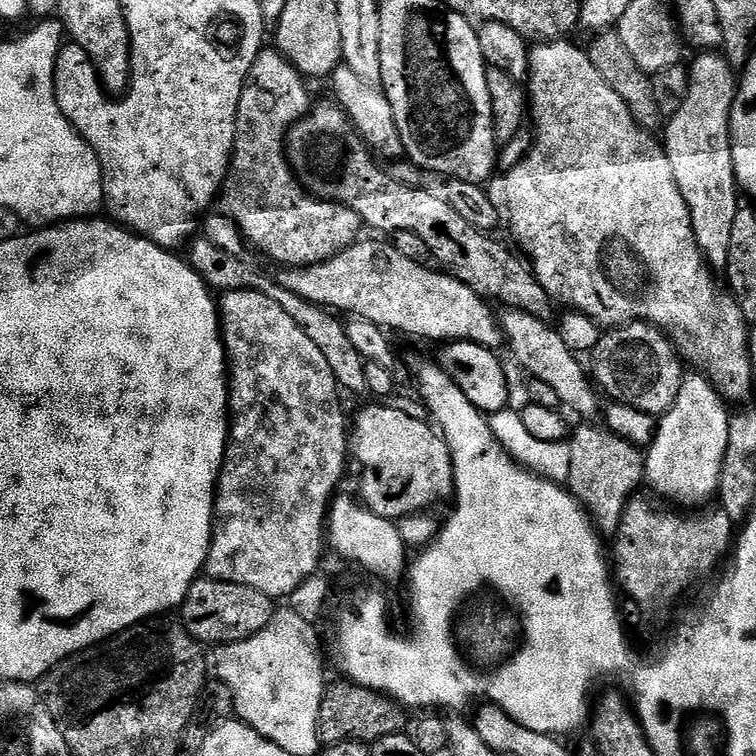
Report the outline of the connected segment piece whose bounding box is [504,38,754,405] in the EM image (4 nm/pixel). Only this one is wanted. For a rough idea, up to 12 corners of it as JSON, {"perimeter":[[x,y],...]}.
{"perimeter":[[531,49],[506,220],[553,301],[659,328],[726,402],[750,325],[663,143]]}

